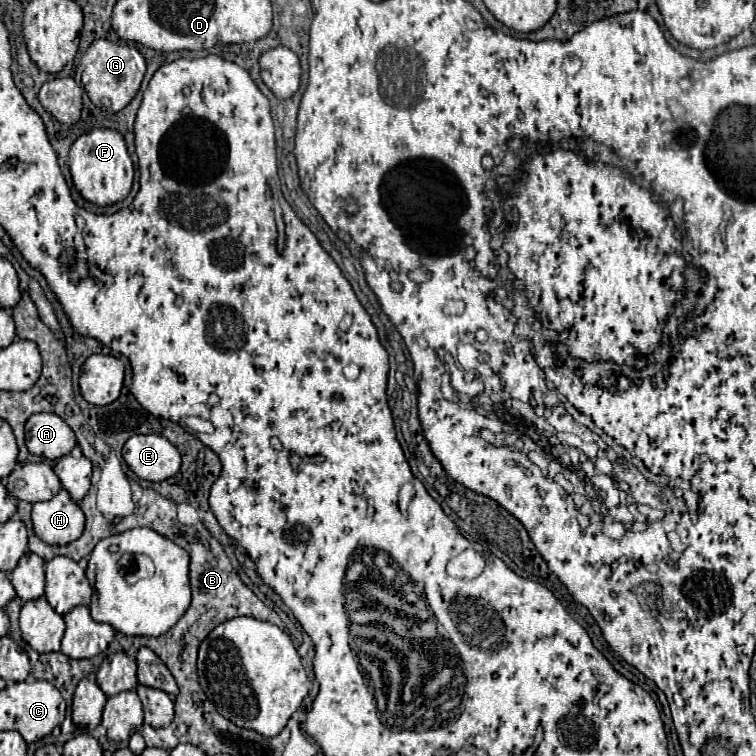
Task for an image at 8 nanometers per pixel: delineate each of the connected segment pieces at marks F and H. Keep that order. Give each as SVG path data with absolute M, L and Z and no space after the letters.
M94 128L82 134L72 146L68 156L70 174L74 180L74 188L96 206L110 206L118 200L124 200L132 190L134 166L126 150L124 136L110 128Z
M62 488L52 500L36 502L32 508L36 536L46 544L70 544L84 532L86 516L82 508Z

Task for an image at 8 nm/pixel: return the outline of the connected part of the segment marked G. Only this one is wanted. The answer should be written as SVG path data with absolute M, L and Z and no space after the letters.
M94 40L90 48L82 54L82 86L90 100L100 106L102 98L110 98L112 106L110 112L120 112L124 106L130 104L130 100L140 90L140 84L146 74L146 60L144 56L128 44L116 44L110 40Z

